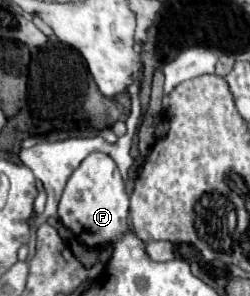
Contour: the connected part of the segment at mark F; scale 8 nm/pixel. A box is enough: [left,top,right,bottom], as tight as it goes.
[57,153,129,249]

